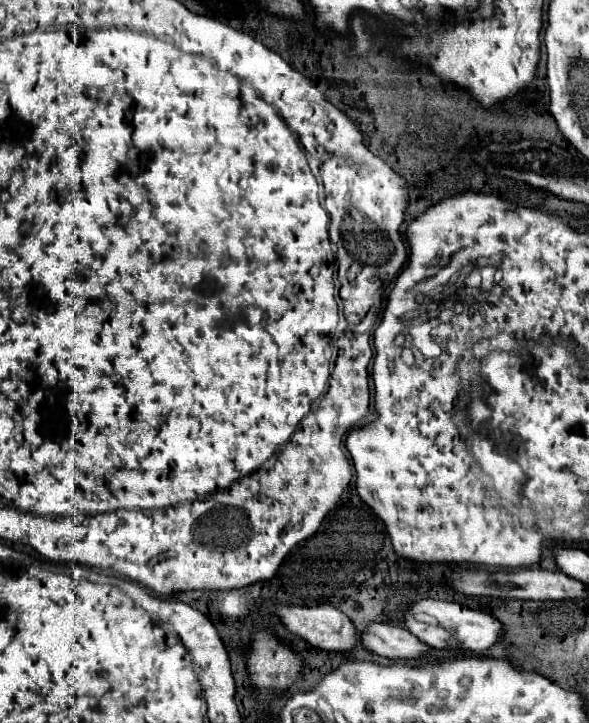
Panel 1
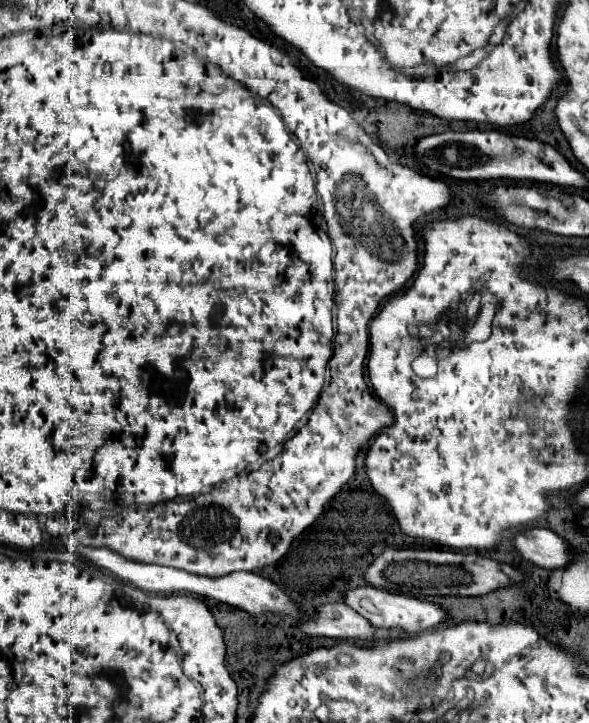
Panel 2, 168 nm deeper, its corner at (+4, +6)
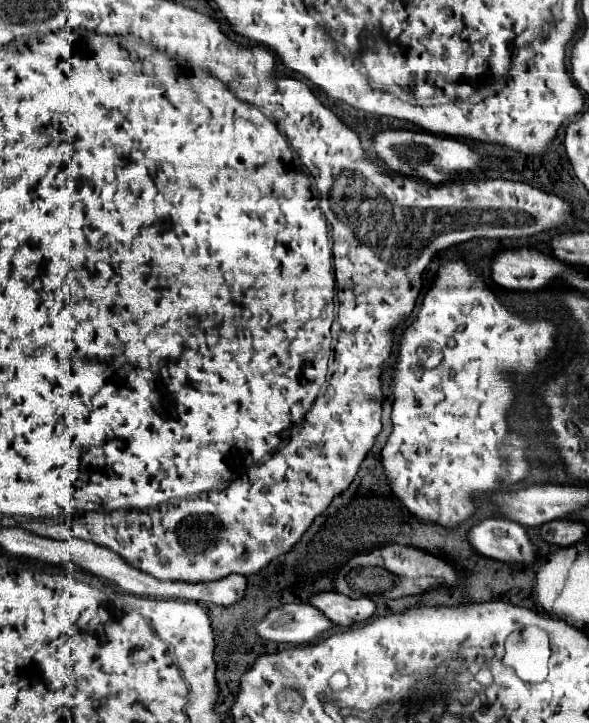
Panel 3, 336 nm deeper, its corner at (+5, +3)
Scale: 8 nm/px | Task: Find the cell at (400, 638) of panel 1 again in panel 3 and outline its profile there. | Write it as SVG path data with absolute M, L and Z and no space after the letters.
M284 604L268 612L256 626L256 632L266 640L282 644L306 644L334 626L336 624L316 606L312 608L312 604Z

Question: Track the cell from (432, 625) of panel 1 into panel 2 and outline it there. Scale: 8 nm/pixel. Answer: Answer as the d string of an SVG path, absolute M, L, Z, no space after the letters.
M369 585L345 591L343 603L349 605L353 611L357 611L361 617L365 617L375 627L395 627L395 629L403 629L407 633L419 633L419 631L431 629L447 617L447 613L439 605L425 603L415 597L407 597L407 595L399 595L399 593L381 591L381 589L369 587Z

